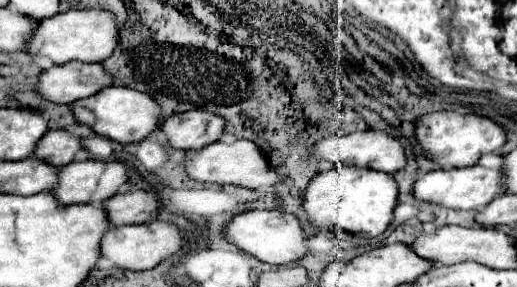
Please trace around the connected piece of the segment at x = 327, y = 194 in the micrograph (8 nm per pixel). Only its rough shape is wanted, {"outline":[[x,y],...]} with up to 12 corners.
{"outline":[[318,173],[304,211],[324,229],[382,235],[398,205],[394,175]]}

